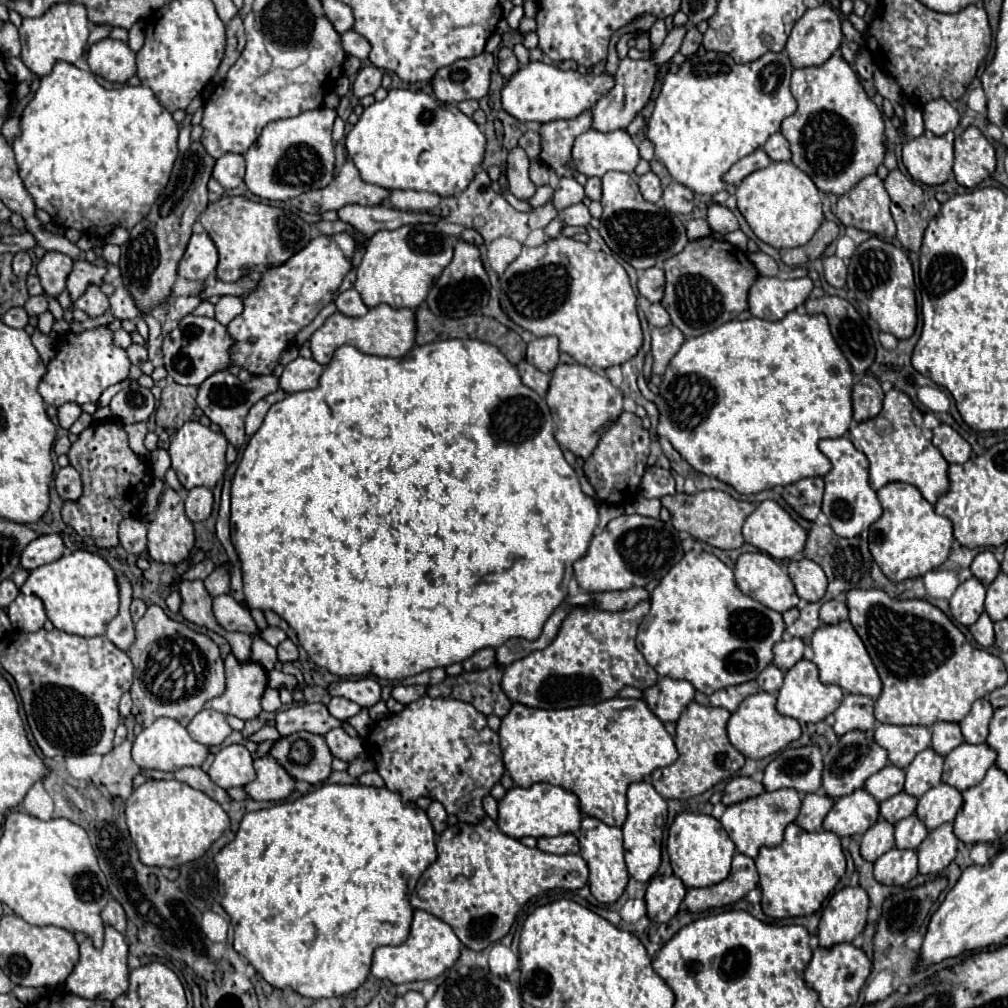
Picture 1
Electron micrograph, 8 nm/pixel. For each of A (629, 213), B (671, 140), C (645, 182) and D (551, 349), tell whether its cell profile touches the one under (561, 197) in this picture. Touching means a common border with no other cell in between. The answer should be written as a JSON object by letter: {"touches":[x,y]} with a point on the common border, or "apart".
{"A":"apart","B":"apart","C":"apart","D":"apart"}

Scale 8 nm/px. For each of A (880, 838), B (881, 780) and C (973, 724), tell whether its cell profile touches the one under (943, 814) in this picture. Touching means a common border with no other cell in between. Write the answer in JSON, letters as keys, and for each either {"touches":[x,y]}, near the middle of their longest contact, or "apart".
{"A":"apart","B":"apart","C":"apart"}

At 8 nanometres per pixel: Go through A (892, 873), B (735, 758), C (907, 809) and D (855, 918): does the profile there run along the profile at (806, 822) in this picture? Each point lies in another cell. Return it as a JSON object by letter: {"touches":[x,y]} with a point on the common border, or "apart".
{"A":"apart","B":"apart","C":"apart","D":"apart"}

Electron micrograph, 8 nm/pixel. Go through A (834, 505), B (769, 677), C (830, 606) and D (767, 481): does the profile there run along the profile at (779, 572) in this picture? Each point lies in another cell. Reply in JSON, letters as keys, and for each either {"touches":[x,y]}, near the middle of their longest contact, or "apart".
{"A":"apart","B":"apart","C":"apart","D":"apart"}

